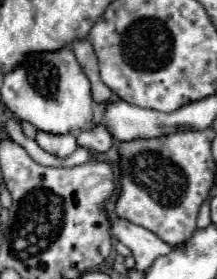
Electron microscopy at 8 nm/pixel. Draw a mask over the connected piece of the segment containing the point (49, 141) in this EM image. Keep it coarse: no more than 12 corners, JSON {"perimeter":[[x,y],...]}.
{"perimeter":[[38,131],[36,143],[56,157],[70,157],[78,147],[72,133]]}

